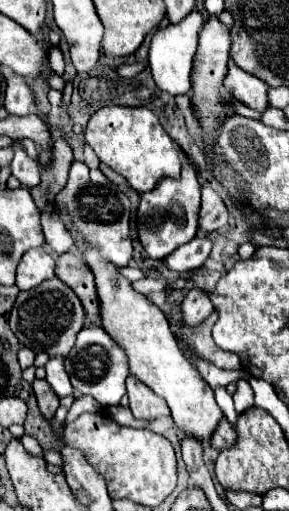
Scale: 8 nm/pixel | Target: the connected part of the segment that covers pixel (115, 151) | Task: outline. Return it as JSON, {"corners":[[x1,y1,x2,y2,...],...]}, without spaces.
{"corners":[[103,106,99,108,85,130,85,142,95,150,99,160,111,170,127,178,133,190,139,194,149,192,165,176,177,178,181,174,181,148,163,130,159,118,147,108,135,106]]}

